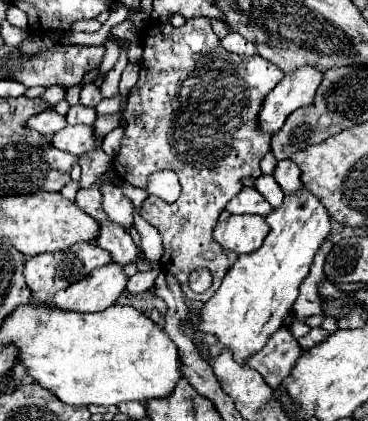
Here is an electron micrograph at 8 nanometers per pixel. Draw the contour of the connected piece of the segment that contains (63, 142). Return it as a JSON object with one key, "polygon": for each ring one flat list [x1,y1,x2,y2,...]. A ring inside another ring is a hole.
{"polygon":[[66,126,52,138,52,146,58,150,70,152,74,156,82,156,86,152,92,152,100,148,100,140,94,134,92,126]]}

